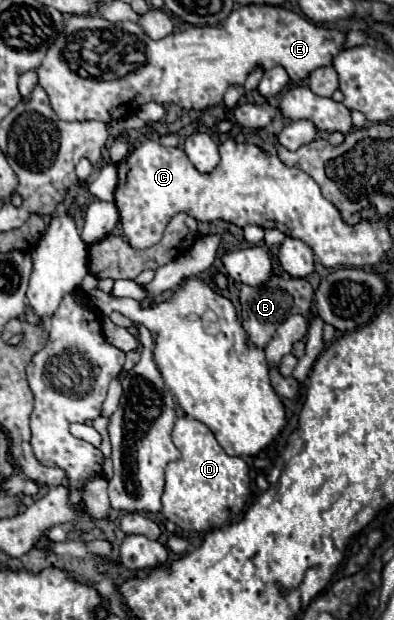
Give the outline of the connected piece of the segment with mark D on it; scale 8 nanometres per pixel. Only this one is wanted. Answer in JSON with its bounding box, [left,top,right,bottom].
[162,417,250,533]

